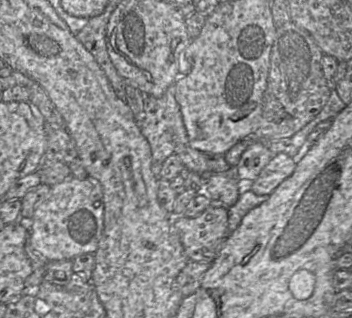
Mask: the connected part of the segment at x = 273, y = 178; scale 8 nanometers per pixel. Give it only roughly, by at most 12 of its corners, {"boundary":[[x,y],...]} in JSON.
{"boundary":[[275,154],[248,188],[269,196],[293,174],[294,158]]}

